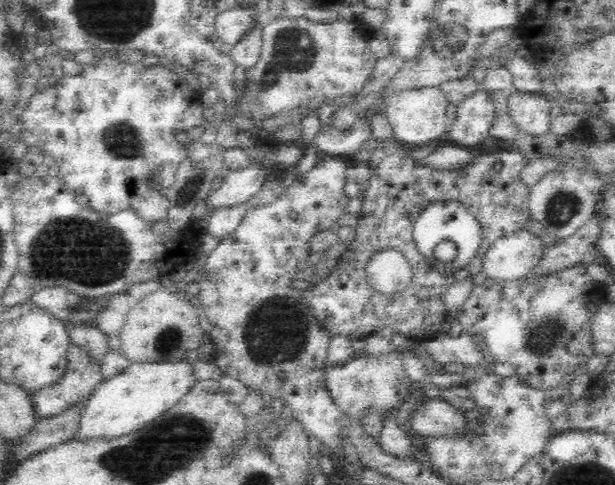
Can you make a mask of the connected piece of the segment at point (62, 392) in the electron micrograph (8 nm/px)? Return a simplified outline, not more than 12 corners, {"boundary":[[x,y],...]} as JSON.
{"boundary":[[69,342],[50,384],[26,389],[34,421],[84,402],[104,379],[96,357]]}

